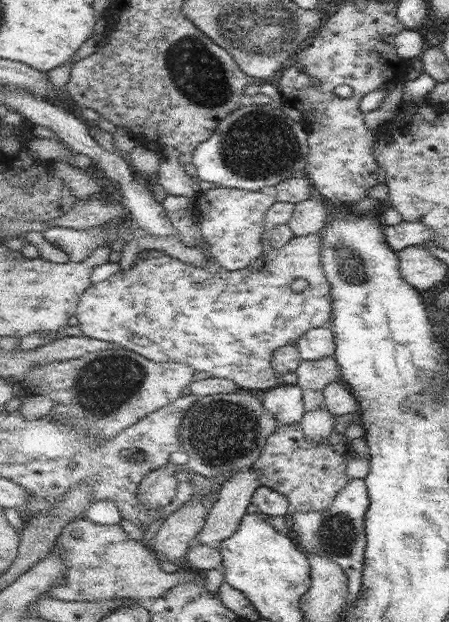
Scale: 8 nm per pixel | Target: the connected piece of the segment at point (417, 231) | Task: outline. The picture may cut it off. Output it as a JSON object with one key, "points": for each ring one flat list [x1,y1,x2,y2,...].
{"points":[[403,220,399,225,386,225,385,234,387,242,395,252,405,249,411,245,421,245,432,239,433,230,419,221]]}

